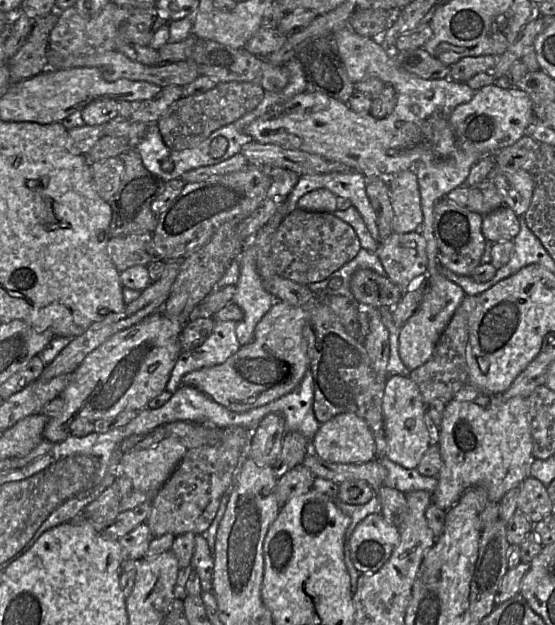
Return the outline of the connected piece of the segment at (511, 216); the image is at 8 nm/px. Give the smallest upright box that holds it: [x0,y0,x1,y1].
[482,205,519,243]

